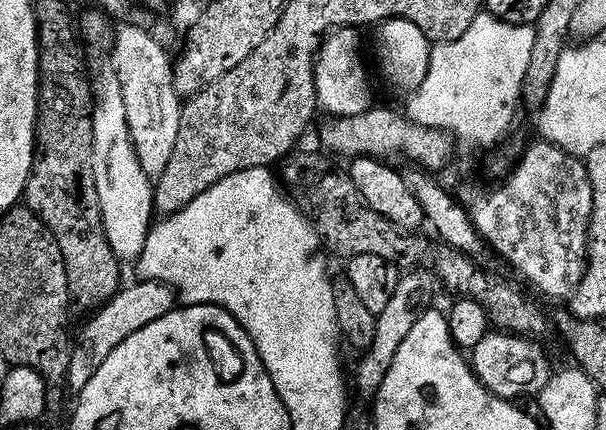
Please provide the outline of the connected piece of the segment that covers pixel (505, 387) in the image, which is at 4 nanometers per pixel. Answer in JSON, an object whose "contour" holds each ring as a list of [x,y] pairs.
{"contour":[[[501,330],[491,331],[472,350],[472,367],[482,384],[502,400],[514,402],[519,399],[517,396],[537,397],[544,386],[548,386],[552,375],[550,360],[538,344],[541,343],[534,338],[511,336]]]}

